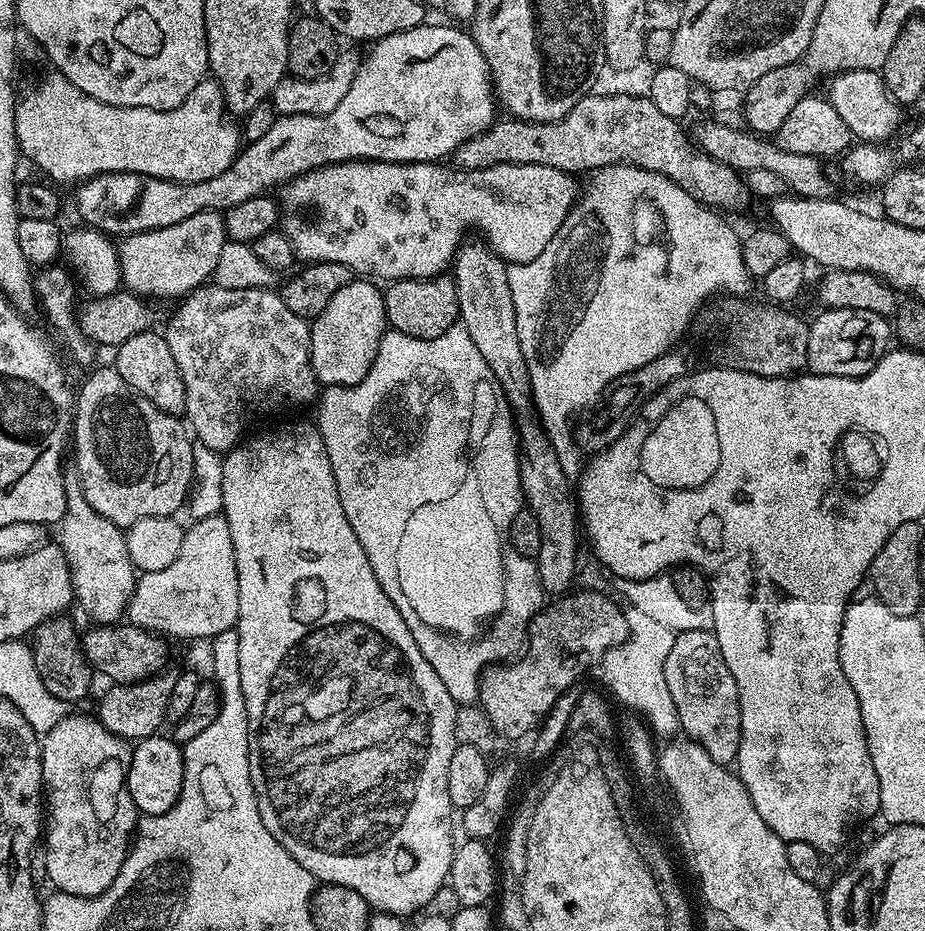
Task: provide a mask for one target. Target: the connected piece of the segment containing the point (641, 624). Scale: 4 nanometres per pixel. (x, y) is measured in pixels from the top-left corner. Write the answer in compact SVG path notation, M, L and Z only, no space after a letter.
M631 606L624 608L624 617L629 638L605 654L600 664L601 669L605 670L604 680L613 694L630 708L628 710L643 718L657 737L679 737L682 729L678 710L674 710L674 698L670 698L664 673L666 658L670 654L670 646L674 646L676 633L654 622L654 618L650 618L647 614L642 614L642 610Z

